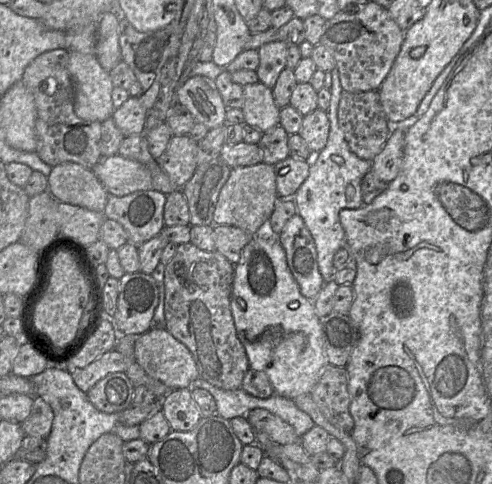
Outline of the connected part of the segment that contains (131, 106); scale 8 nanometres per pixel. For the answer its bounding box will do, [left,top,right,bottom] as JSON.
[112,96,148,137]

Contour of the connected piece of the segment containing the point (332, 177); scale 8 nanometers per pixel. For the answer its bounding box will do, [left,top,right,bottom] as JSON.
[292,67,371,281]

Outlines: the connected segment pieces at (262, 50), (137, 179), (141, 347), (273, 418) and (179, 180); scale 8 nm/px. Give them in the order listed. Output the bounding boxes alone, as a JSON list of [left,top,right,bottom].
[[256,40,288,88],[91,154,152,196],[134,327,200,389],[247,408,300,445],[157,135,198,190]]

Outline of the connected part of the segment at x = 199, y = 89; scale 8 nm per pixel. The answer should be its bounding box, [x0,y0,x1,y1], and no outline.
[176,75,227,129]

